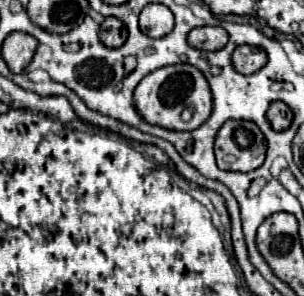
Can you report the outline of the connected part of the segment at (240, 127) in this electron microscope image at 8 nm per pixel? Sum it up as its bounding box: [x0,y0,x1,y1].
[214,120,266,172]

